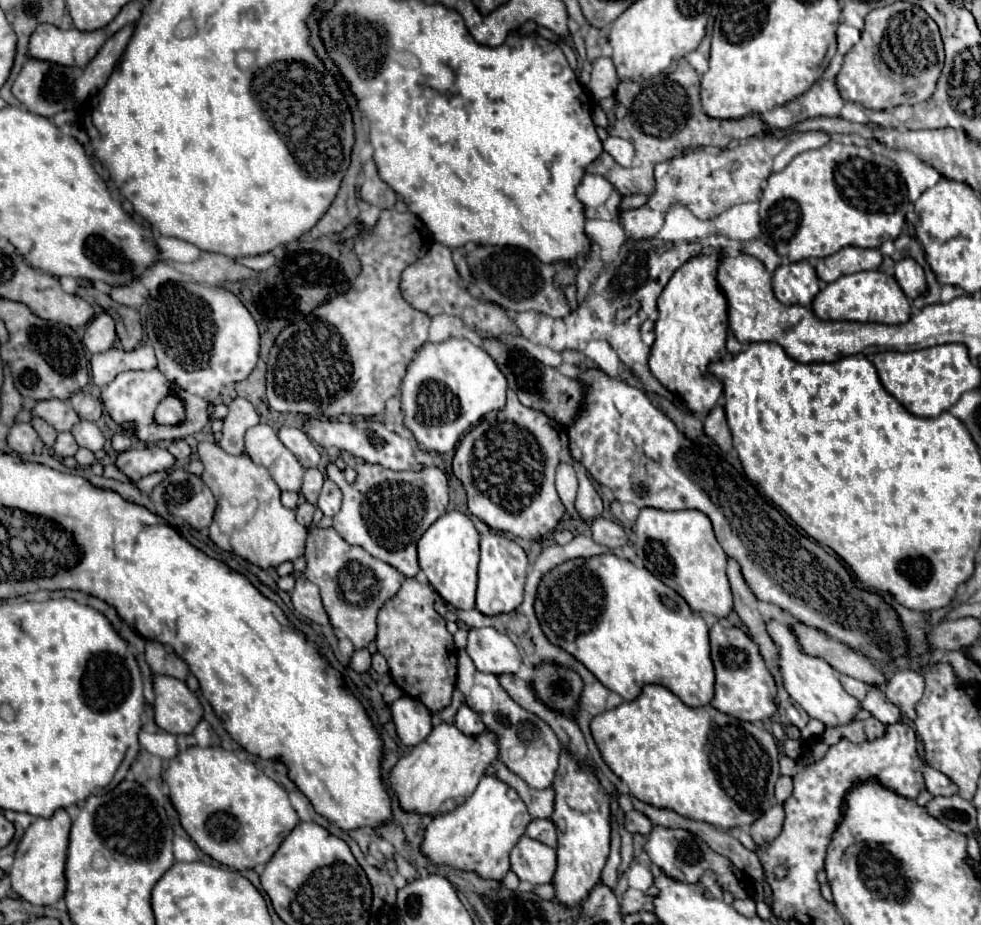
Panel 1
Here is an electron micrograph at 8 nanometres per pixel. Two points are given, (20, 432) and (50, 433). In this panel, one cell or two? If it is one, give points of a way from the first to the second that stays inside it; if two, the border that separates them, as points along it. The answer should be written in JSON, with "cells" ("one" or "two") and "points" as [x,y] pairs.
{"cells":"two","points":[[28,420],[30,424],[35,428],[35,431],[37,431],[37,433],[39,434],[39,437],[43,440],[43,443],[46,445],[46,449]]}

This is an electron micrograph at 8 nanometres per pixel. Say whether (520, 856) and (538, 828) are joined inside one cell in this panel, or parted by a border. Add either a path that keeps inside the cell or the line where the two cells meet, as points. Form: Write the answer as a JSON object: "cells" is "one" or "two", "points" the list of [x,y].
{"cells":"two","points":[[526,834],[529,837],[531,837],[531,839],[536,839],[537,841],[540,841],[541,843],[548,845],[549,847],[556,848]]}

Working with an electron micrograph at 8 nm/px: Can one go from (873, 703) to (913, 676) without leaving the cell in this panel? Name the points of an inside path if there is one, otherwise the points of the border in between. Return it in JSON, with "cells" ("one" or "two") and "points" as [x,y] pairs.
{"cells":"two","points":[[881,687],[882,692],[884,693],[884,698],[887,700],[887,703],[891,703],[891,705],[895,705],[895,707],[899,708],[903,721]]}

